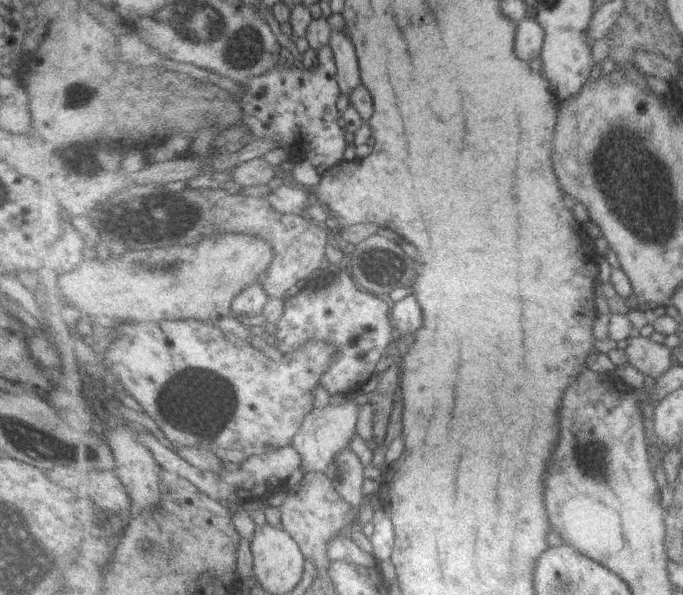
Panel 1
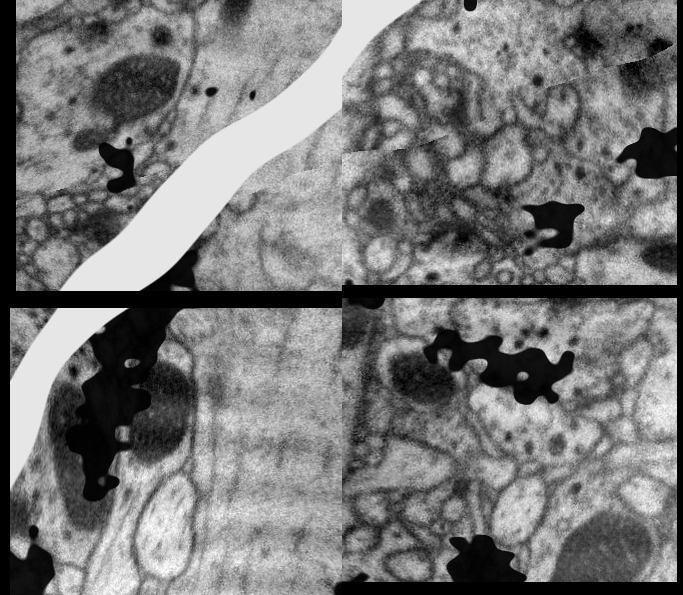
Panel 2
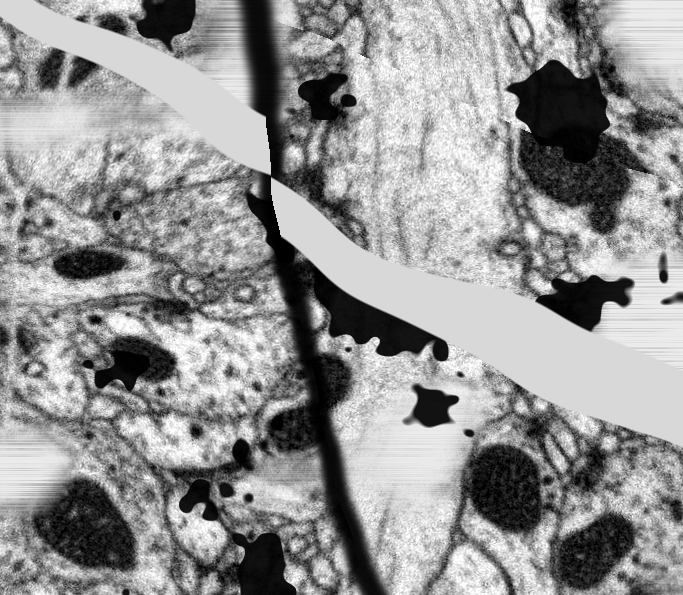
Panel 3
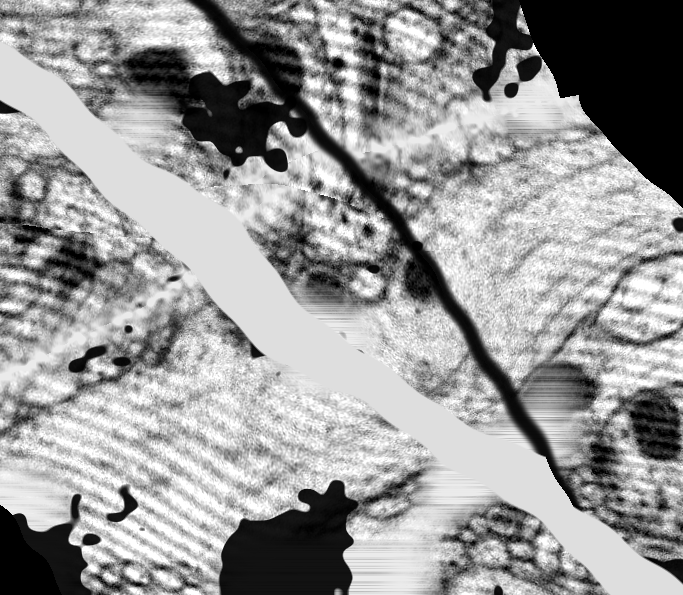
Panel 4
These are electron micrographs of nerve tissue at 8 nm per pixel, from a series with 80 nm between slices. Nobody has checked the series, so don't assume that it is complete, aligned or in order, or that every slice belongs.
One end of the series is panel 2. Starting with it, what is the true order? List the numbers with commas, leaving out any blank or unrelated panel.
2, 3, 4, 1

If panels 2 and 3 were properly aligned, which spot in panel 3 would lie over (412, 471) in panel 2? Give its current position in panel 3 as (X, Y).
(309, 507)

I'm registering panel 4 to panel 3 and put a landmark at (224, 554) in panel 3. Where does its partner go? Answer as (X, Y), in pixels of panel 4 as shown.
(430, 52)

